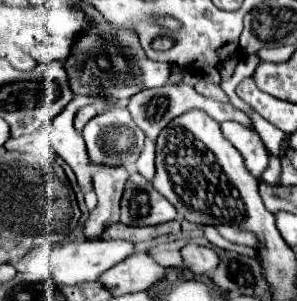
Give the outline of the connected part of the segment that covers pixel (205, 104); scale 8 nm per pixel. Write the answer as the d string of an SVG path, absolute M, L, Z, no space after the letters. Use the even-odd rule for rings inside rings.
M179 83L179 85L165 85L165 87L159 87L159 89L145 89L145 91L137 93L137 95L133 95L131 101L129 101L129 111L131 111L133 119L135 119L135 123L145 131L145 135L147 135L149 139L157 139L157 135L161 133L163 127L169 125L169 121L173 121L175 117L187 113L191 107L193 107L193 109L203 109L203 111L205 111L209 117L213 117L217 123L223 123L223 121L229 119L229 121L237 121L237 123L241 123L241 125L253 127L251 119L249 119L245 113L241 113L239 109L235 109L231 103L221 103L221 101L207 99L207 97L199 95L193 87L189 87L189 85L185 85L185 83Z

